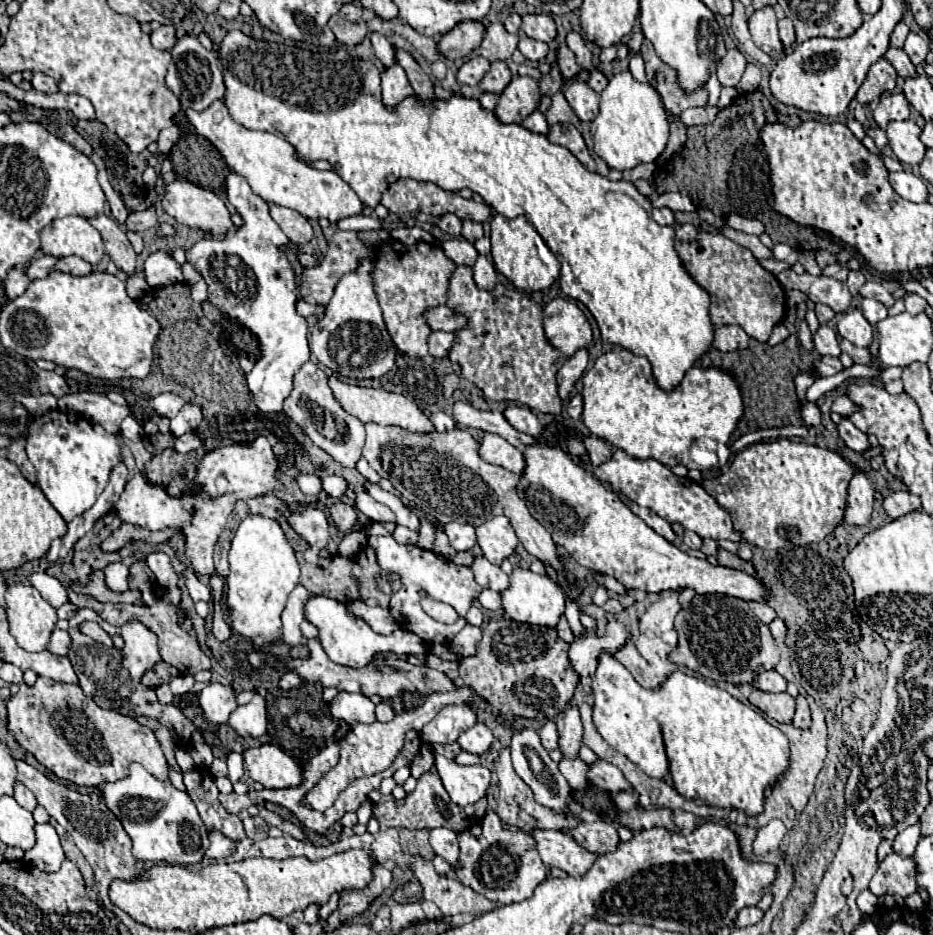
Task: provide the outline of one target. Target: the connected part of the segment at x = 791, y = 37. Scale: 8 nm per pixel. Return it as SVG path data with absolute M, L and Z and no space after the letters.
M787 17L779 21L779 37L783 41L783 45L793 45L795 41L795 29L793 29L793 21L789 21Z

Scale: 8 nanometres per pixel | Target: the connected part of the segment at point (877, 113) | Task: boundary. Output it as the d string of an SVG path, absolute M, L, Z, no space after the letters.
M903 93L883 97L877 109L873 111L873 119L881 129L885 129L887 123L893 119L907 119L907 117L909 117L909 101L905 99Z

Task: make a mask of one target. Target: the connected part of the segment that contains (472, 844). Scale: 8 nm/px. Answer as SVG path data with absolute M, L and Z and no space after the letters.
M491 809L483 819L481 837L473 837L469 831L463 831L459 835L459 849L459 867L453 869L455 879L499 905L531 897L535 887L547 877L547 867L537 853L533 837L523 831L505 831L499 817Z

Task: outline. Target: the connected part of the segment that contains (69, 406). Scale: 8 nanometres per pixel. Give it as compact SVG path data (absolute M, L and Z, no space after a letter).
M79 391L71 393L59 399L61 411L77 411L87 421L99 423L109 433L119 433L119 425L125 417L133 415L129 405L117 405L107 395L91 393L91 391Z

